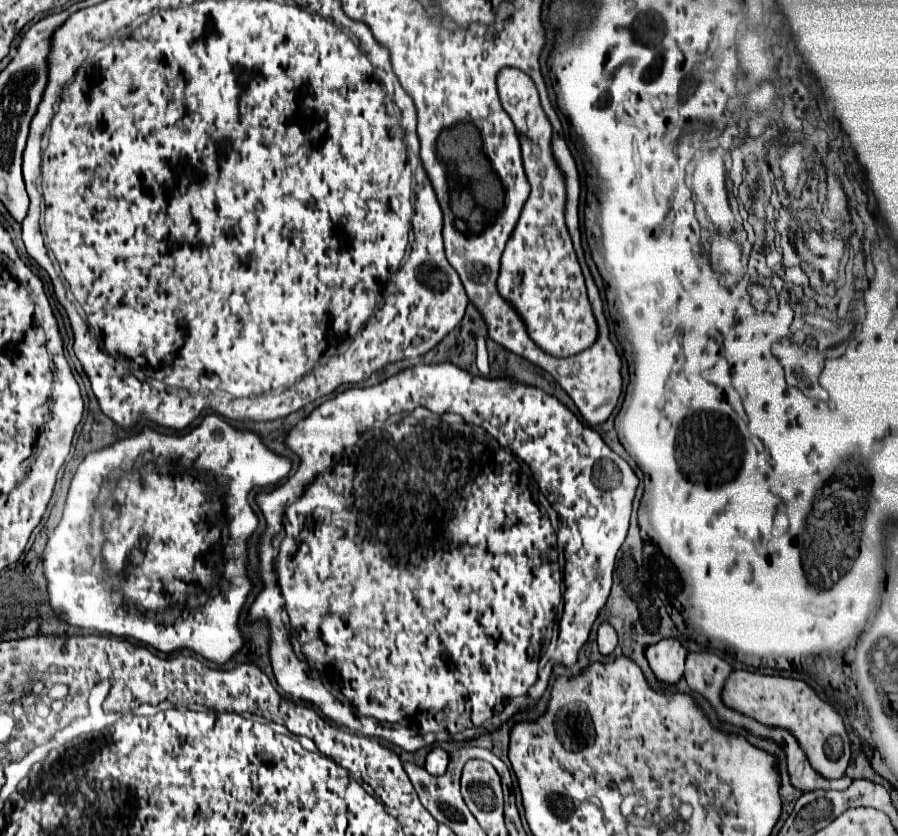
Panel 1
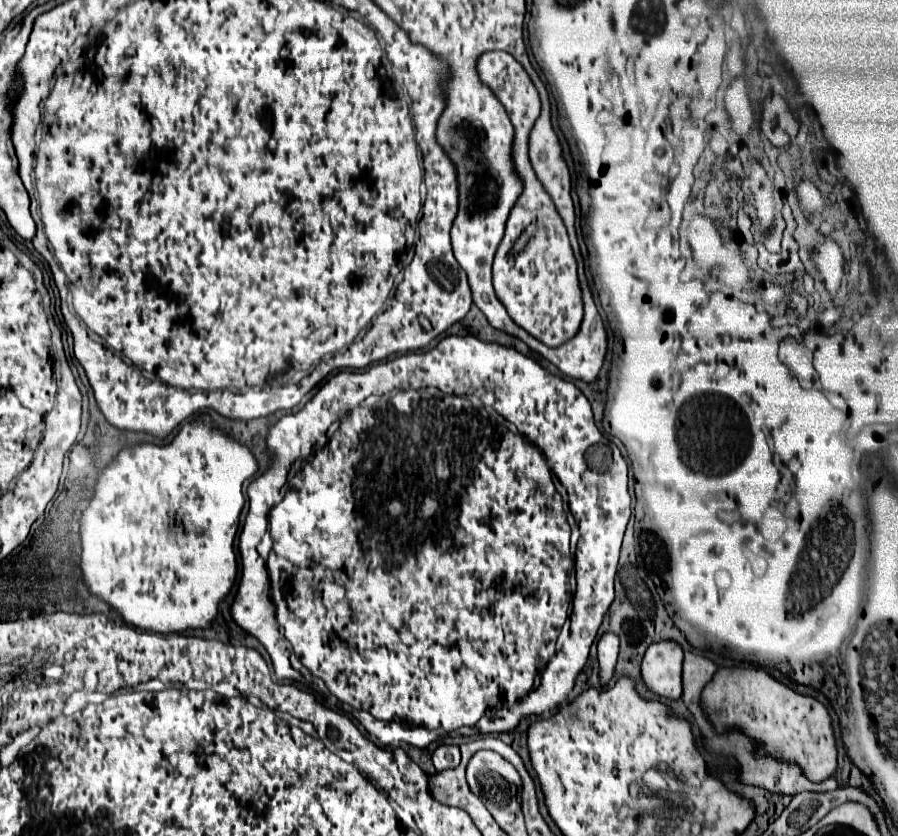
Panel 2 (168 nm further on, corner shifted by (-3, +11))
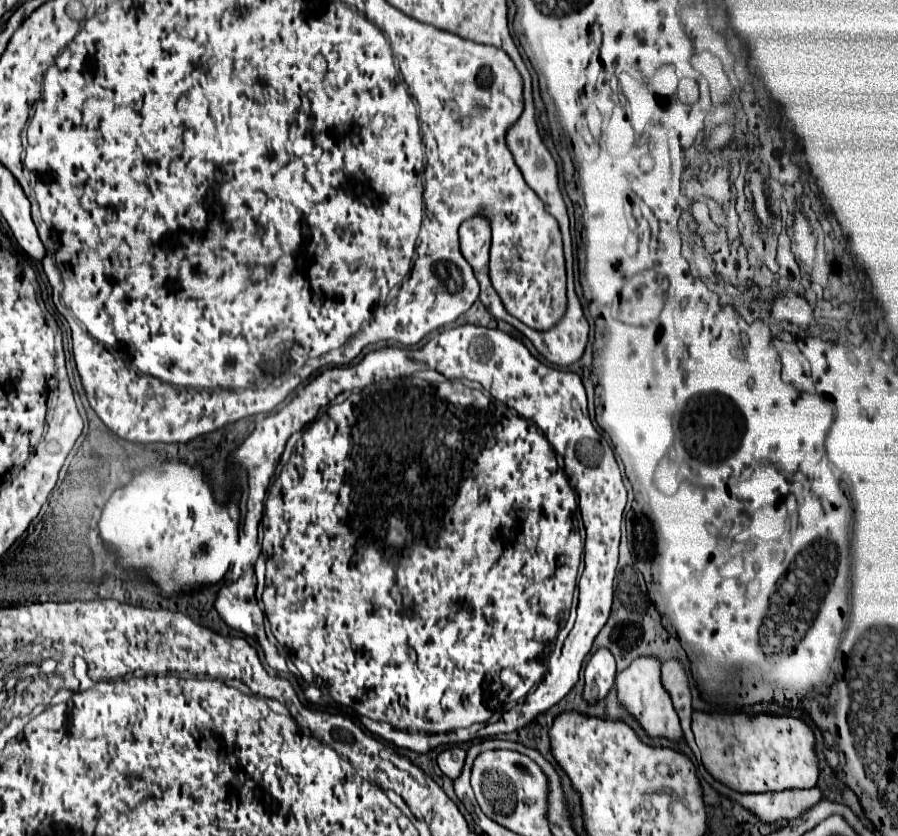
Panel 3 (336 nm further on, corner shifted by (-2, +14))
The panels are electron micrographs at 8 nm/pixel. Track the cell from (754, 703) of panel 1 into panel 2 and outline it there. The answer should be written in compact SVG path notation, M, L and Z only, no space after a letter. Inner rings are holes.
M721 668L713 680L705 686L701 704L705 712L709 714L709 720L715 724L719 732L727 730L725 726L739 726L745 734L755 738L757 742L765 744L769 752L775 752L783 760L793 760L797 762L809 780L821 782L827 776L833 776L837 770L837 740L833 732L833 720L829 716L829 710L815 698L807 694L799 694L785 686L783 682L775 680L771 674L759 668Z

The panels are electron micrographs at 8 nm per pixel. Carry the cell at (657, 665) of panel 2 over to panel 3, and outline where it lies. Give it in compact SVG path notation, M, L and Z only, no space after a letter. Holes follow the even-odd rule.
M640 657L638 661L634 661L628 669L624 669L622 673L616 675L616 693L618 693L618 701L620 705L638 721L638 725L644 729L644 733L648 737L664 737L668 741L680 743L684 733L680 729L680 721L678 715L672 707L670 695L666 693L666 689L660 683L660 661L654 657Z

